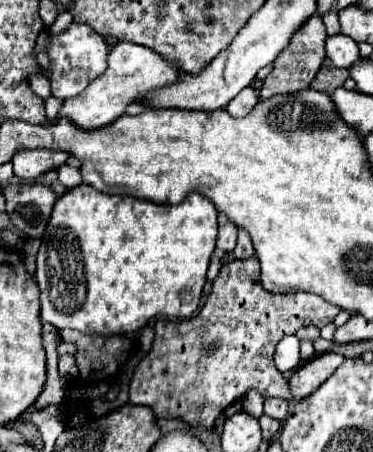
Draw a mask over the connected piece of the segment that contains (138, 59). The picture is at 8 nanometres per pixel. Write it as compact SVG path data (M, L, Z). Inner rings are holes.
M119 42L111 50L107 64L109 66L105 74L95 78L95 82L91 82L81 94L67 98L63 102L63 108L57 114L57 118L69 118L71 122L87 130L101 128L123 116L129 104L137 102L141 96L153 92L155 88L165 88L175 84L183 74L181 68L171 64L167 58L161 58L161 54L157 54L155 50L149 50L147 46L139 46L133 42Z

